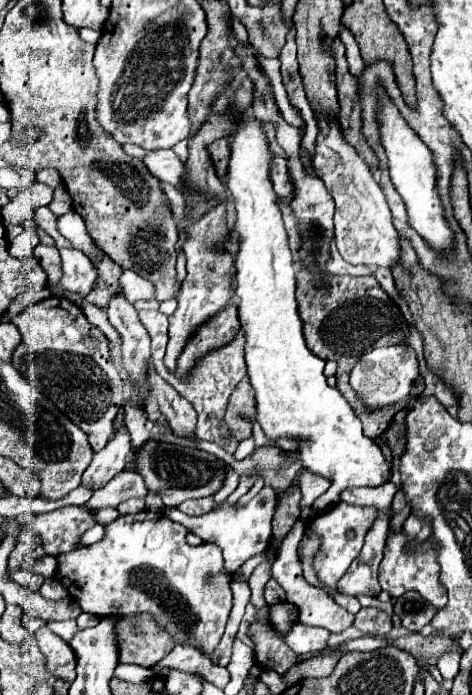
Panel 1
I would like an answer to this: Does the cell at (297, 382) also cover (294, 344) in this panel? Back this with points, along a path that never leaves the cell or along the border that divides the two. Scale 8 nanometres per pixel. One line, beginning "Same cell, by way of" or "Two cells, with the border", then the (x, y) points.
Same cell, by way of (299, 363)

